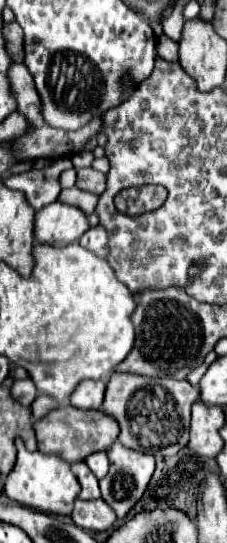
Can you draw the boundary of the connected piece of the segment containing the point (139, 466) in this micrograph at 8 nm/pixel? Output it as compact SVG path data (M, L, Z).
M114 442L106 450L106 454L110 460L110 472L100 480L102 498L104 498L104 502L108 502L112 506L112 510L116 512L118 518L124 518L128 514L128 510L140 500L140 496L144 494L144 490L152 478L154 456L150 452L138 452L138 450L126 448L120 442Z

